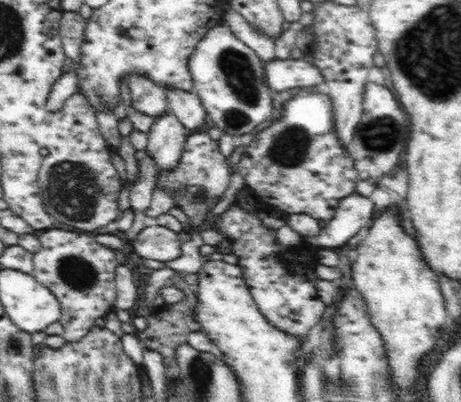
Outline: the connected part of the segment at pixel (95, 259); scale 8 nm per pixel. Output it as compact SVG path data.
M57 225L37 233L41 248L33 253L35 280L43 284L58 299L62 311L60 323L66 342L81 341L97 318L104 318L114 309L117 300L115 274L119 262L115 252L103 248L91 234L70 231Z

